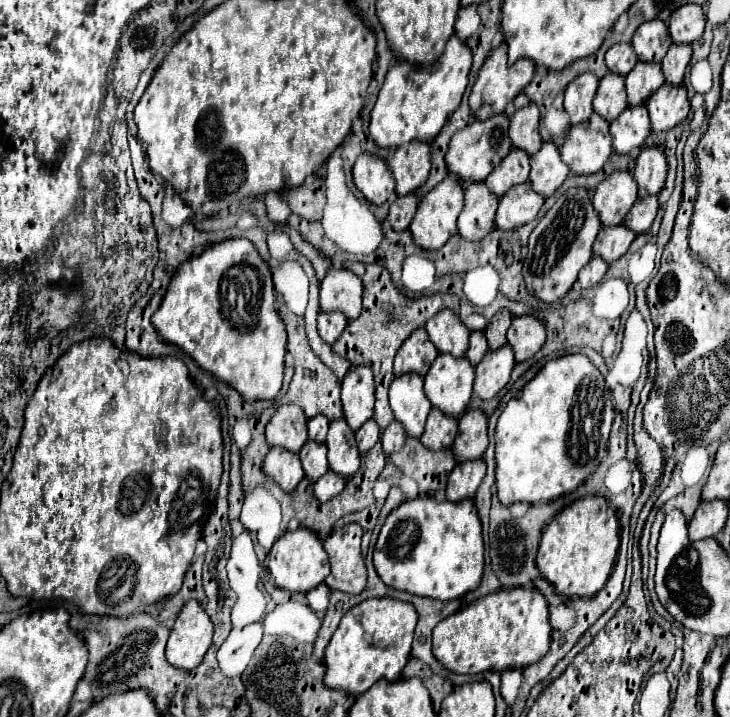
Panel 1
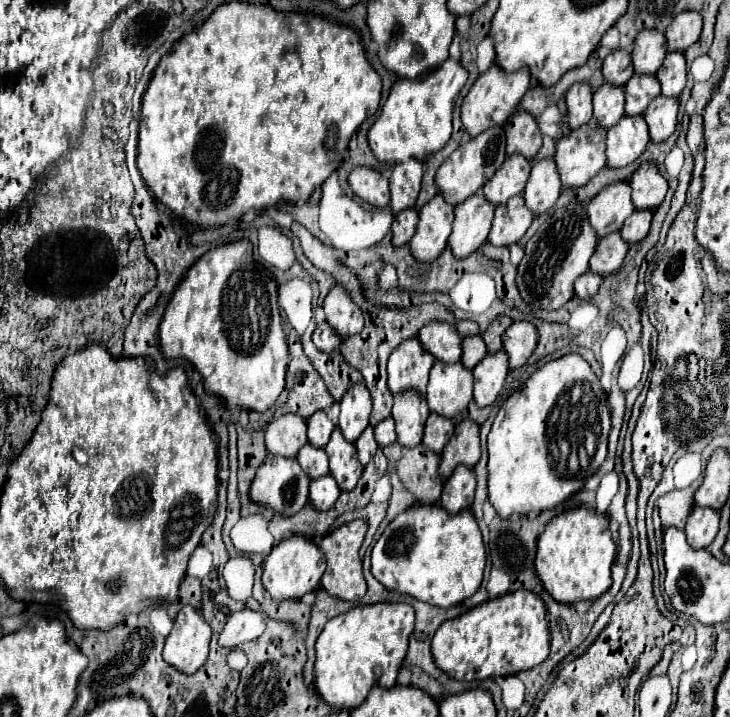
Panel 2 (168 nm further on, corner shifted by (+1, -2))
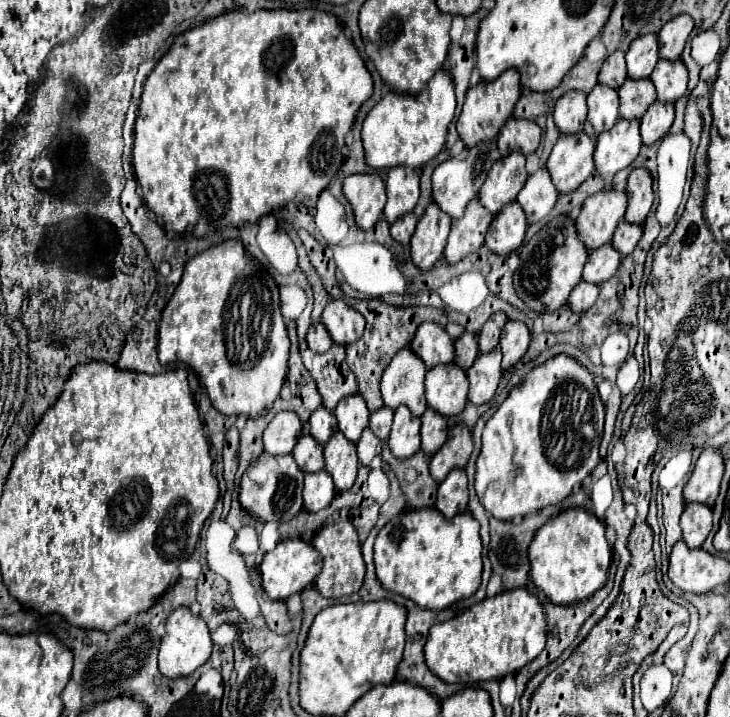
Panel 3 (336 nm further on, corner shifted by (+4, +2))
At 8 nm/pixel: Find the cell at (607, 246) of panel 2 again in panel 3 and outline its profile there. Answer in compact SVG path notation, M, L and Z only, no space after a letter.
M612 245L594 249L588 255L588 263L584 267L584 281L594 285L606 283L616 273L620 261L622 261L622 255Z

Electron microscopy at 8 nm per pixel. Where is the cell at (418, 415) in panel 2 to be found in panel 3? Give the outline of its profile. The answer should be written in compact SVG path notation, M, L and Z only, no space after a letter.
M404 405L394 411L388 447L398 459L408 459L420 449L420 419L416 419Z

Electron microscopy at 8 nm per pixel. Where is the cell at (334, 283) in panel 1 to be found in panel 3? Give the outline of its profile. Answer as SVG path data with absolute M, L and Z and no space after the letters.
M334 299L326 305L322 313L322 323L326 325L330 337L338 345L350 345L364 333L364 317L348 307L342 299Z

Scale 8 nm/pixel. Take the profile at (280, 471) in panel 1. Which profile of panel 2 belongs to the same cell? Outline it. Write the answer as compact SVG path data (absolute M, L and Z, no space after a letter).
M267 455L251 485L251 499L273 507L281 515L295 515L309 493L309 477L297 459Z

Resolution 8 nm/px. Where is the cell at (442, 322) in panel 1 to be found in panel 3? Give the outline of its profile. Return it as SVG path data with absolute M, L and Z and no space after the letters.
M422 323L410 343L410 349L424 361L426 369L454 361L454 341L438 323Z

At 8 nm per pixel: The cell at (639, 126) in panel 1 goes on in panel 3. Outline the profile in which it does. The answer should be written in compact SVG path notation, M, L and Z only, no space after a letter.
M618 119L616 125L608 131L602 131L596 141L594 163L602 179L614 177L620 169L628 167L642 147L640 139L640 121Z

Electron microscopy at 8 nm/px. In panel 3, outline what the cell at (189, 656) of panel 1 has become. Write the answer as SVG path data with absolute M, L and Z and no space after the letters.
M178 607L176 611L172 611L170 617L166 619L166 635L162 637L158 653L160 673L170 679L190 675L208 661L210 653L212 653L212 639L204 619L200 615L194 615L188 607Z

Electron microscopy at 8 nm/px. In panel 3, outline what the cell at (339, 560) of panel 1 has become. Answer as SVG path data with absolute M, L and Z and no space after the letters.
M340 521L340 523L334 523L334 525L324 525L316 533L316 537L312 539L312 545L316 547L316 551L324 559L324 567L314 581L320 595L324 595L324 597L344 597L344 595L356 593L362 587L366 567L364 567L364 559L362 559L362 553L360 553L358 533L356 533L352 523Z

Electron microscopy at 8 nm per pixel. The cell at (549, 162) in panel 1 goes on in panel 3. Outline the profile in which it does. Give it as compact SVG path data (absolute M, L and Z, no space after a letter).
M538 169L536 173L532 173L516 197L530 225L546 217L554 209L556 199L558 199L558 191L552 183L548 169Z

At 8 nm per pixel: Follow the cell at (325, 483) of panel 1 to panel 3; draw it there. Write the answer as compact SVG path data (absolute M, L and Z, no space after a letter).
M322 469L318 473L308 473L304 479L304 509L306 511L320 511L328 507L334 499L336 489L332 477Z

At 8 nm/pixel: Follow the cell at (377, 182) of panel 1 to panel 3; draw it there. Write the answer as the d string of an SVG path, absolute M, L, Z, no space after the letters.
M376 173L350 175L344 179L344 197L352 205L354 221L360 229L370 229L380 219L386 205L384 179Z

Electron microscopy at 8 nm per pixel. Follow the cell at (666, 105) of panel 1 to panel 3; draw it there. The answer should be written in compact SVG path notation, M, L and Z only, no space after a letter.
M652 103L640 121L640 135L644 145L652 145L660 141L674 121L674 105L672 103Z

